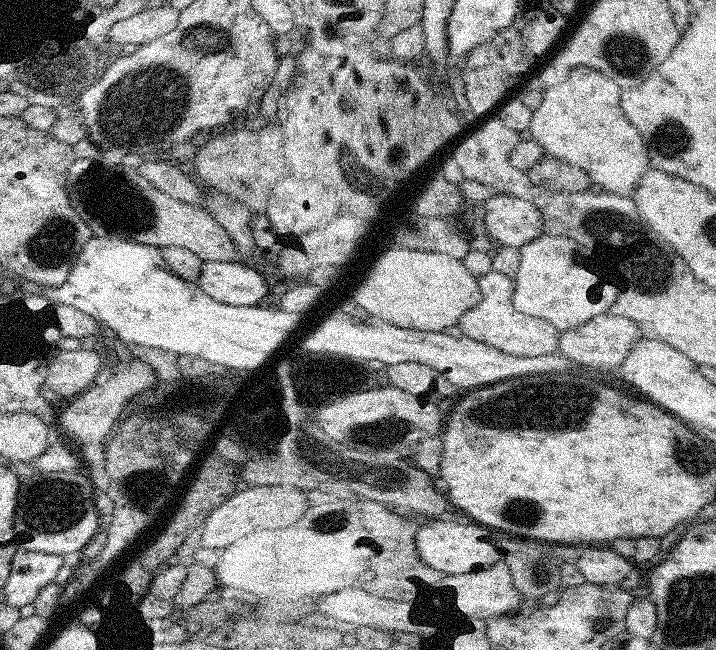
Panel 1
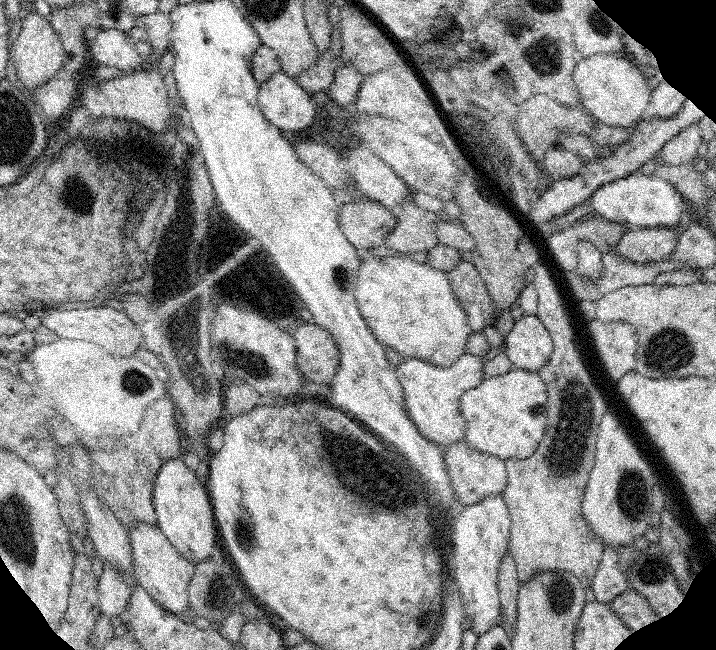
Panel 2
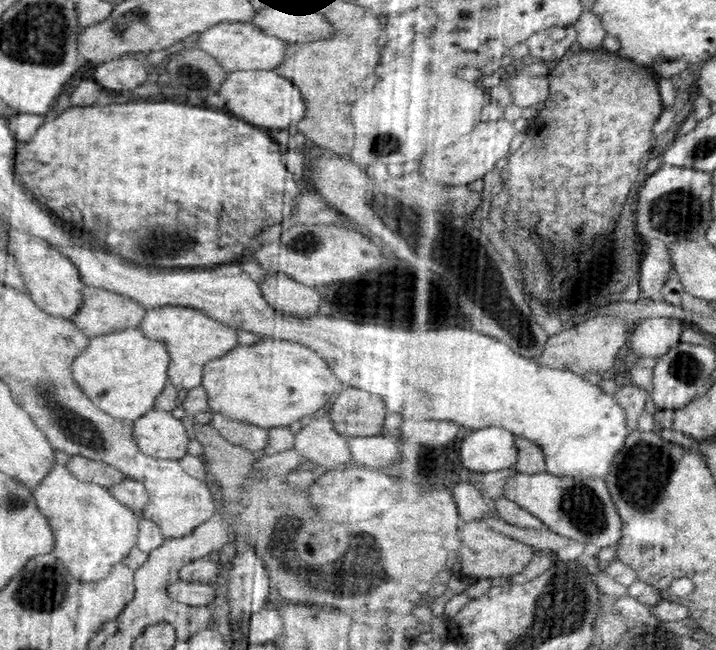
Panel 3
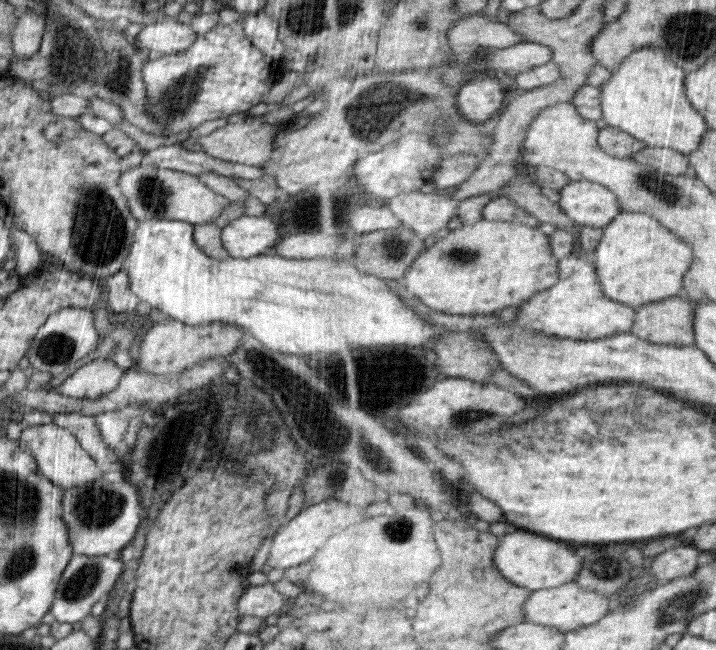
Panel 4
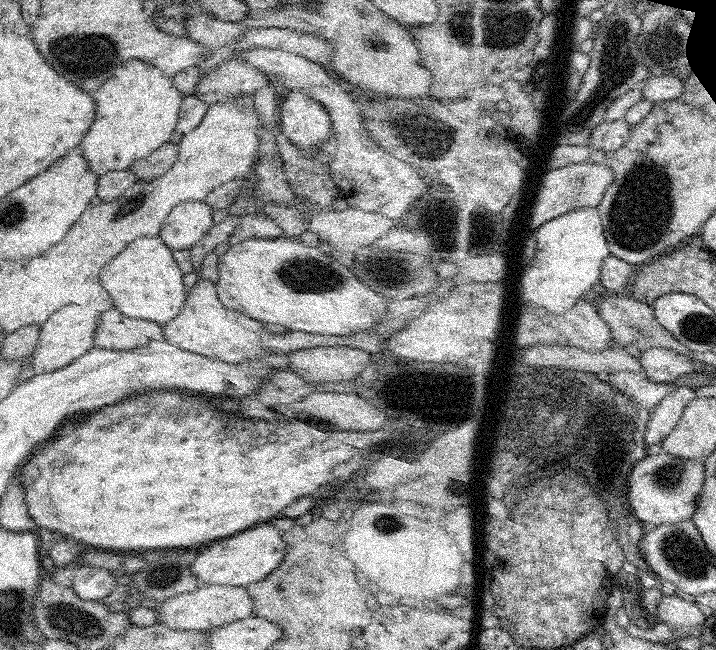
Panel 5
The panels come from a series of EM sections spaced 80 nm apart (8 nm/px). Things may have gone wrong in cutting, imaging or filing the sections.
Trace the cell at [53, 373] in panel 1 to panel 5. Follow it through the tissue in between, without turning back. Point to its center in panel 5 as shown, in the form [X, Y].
[662, 364]

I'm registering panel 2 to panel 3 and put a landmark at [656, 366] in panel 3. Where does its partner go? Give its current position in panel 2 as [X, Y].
[129, 29]

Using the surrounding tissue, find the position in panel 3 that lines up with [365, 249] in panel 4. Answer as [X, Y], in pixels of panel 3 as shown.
[378, 420]

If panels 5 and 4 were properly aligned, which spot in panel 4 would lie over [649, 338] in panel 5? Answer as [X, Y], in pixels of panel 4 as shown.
[101, 359]

